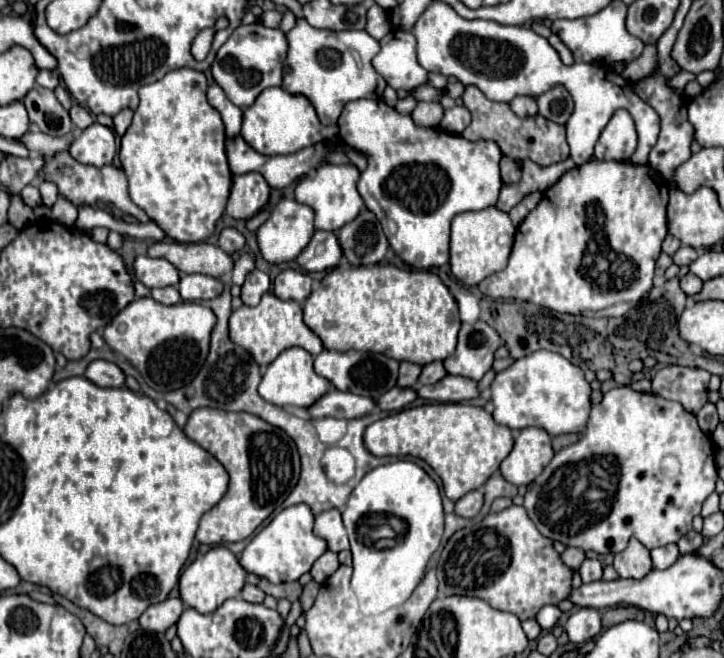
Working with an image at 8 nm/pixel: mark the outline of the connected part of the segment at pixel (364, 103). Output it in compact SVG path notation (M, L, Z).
M360 98L358 102L348 102L342 110L342 116L338 120L338 126L340 126L340 138L354 146L356 150L364 152L366 154L366 160L368 160L368 166L366 170L362 172L360 180L358 180L358 192L360 196L364 198L364 204L368 206L368 210L372 210L378 220L382 222L384 226L384 232L390 240L390 246L394 248L394 252L410 266L418 268L418 270L428 270L428 268L440 268L448 262L450 258L450 222L456 214L460 212L468 212L468 210L482 210L482 208L488 208L488 206L494 206L496 200L498 200L498 194L500 194L500 188L502 188L502 180L500 180L500 170L498 170L498 146L492 142L492 140L478 140L478 142L470 142L466 138L462 138L460 134L446 134L444 130L440 128L424 128L424 126L418 126L410 114L400 114L396 108L384 104L382 100L368 100L368 98Z

